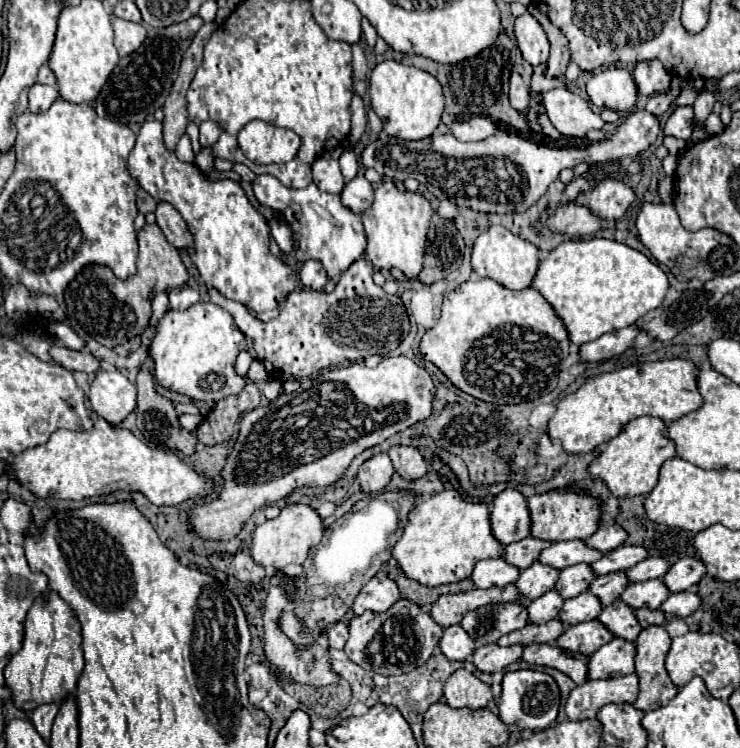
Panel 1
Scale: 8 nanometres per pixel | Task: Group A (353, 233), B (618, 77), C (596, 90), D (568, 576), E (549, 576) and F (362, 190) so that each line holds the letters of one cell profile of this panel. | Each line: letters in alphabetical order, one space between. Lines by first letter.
A
B C
D
E
F

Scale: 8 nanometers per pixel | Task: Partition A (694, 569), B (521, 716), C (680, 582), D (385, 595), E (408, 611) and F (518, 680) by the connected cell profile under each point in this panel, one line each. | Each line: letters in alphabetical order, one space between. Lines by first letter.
A C
B F
D
E

